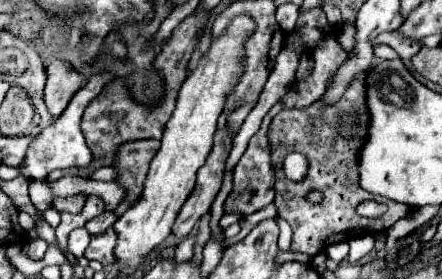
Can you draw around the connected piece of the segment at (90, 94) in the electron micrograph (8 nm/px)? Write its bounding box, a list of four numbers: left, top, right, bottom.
[19,73,113,179]

